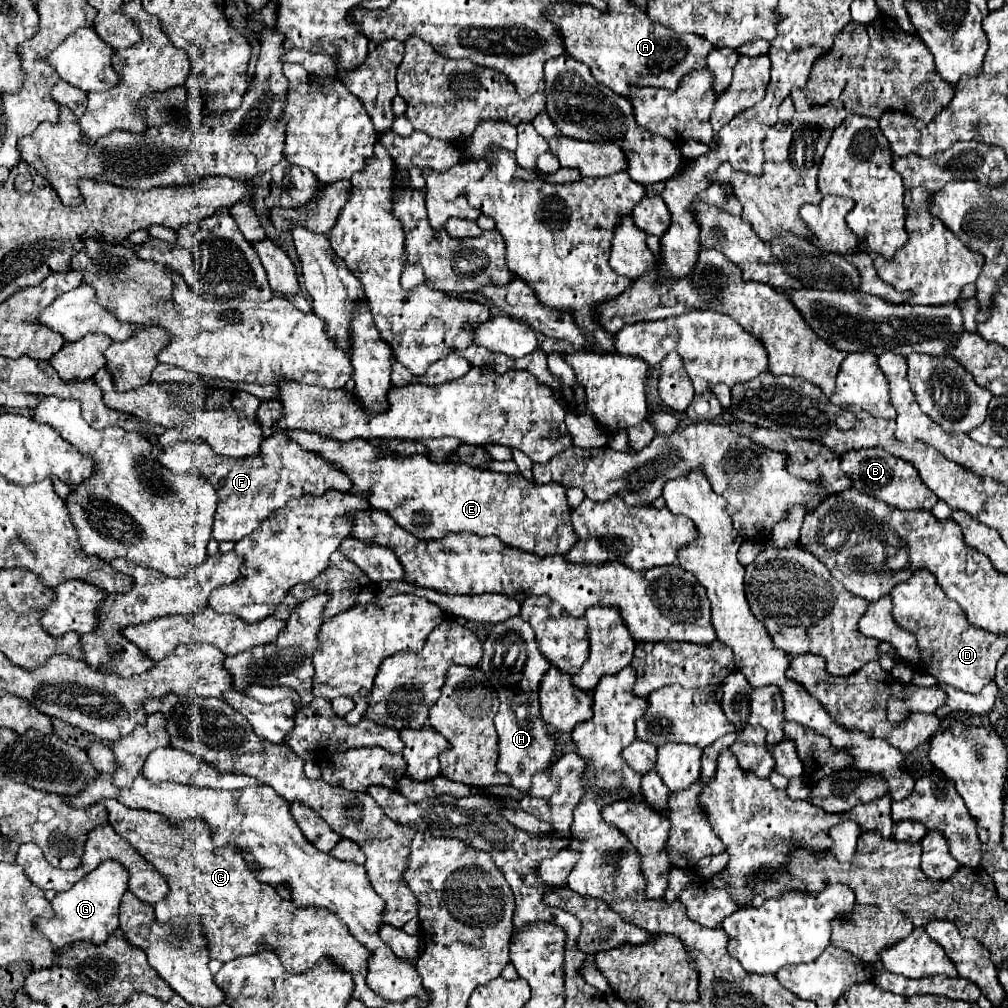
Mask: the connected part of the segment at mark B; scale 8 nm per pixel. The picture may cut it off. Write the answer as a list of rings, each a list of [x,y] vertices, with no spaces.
[[[871,447],[871,449],[857,449],[857,451],[849,451],[841,457],[841,469],[843,473],[853,481],[853,487],[859,489],[861,493],[867,493],[891,507],[897,507],[897,509],[913,509],[913,511],[919,511],[919,509],[925,509],[929,511],[935,503],[937,503],[937,495],[933,495],[931,489],[927,489],[927,485],[921,481],[917,469],[879,449],[879,447]]]

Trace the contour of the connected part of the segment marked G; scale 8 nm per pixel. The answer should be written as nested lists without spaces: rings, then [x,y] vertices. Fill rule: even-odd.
[[[119,861],[101,863],[71,889],[55,895],[51,907],[57,915],[53,919],[37,919],[37,929],[47,935],[55,951],[81,939],[91,943],[103,943],[119,927],[119,901],[127,891],[127,883],[129,873],[125,871],[125,867],[121,867]]]

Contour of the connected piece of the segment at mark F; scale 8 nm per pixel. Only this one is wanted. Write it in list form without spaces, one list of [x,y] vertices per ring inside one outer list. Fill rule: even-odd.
[[[277,431],[263,441],[263,451],[257,457],[225,457],[213,453],[213,449],[202,439],[185,441],[177,445],[155,445],[153,457],[171,469],[173,473],[199,471],[219,493],[219,503],[213,521],[213,539],[217,541],[241,541],[249,533],[261,527],[265,517],[281,509],[289,499],[303,495],[321,495],[329,489],[349,491],[351,479],[325,461],[319,453],[305,451],[299,443],[291,441],[285,431]]]

